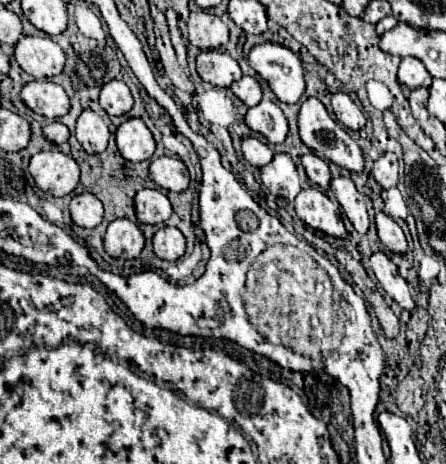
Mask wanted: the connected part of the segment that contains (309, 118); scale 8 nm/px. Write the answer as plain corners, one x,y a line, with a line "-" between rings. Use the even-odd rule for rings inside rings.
309,97
301,103
301,111
299,111
299,135
301,141
321,159
333,161
339,167
345,167
349,171
363,171
363,153
359,149
359,145
347,135
347,131
335,123
329,115
329,111
325,109
325,105
317,99
317,97

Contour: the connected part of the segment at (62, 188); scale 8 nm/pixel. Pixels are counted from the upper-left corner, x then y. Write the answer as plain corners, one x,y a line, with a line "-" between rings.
39,151
31,157
29,173
41,191
63,197
75,191
81,171
77,161
61,151

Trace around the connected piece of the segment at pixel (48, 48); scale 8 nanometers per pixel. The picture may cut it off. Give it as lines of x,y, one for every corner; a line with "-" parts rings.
21,37
15,45
15,59
35,79
55,77
65,67
65,51
49,37

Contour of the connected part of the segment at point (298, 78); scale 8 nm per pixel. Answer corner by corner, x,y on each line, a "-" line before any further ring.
257,43
249,53
249,65
269,83
283,103
297,103
305,91
301,55
279,43

